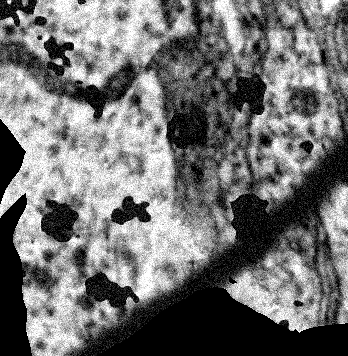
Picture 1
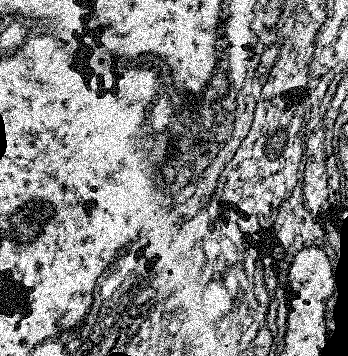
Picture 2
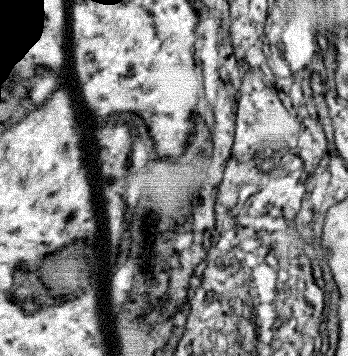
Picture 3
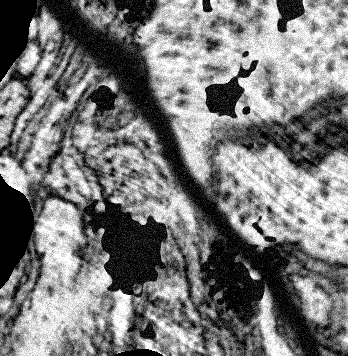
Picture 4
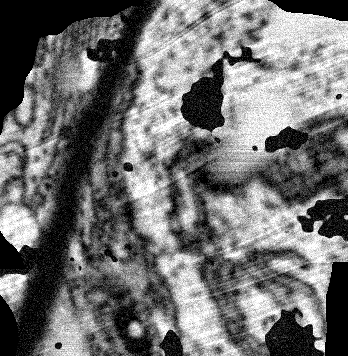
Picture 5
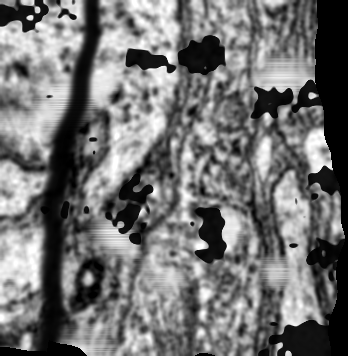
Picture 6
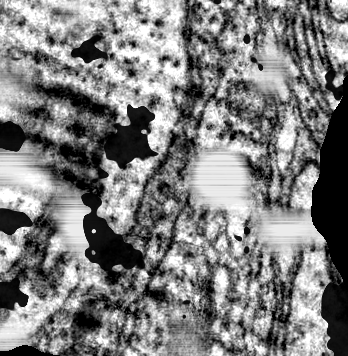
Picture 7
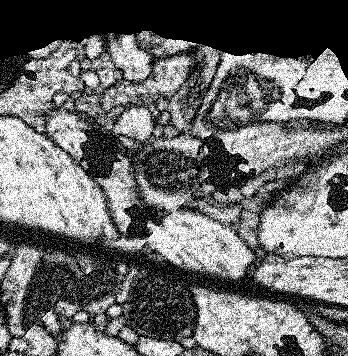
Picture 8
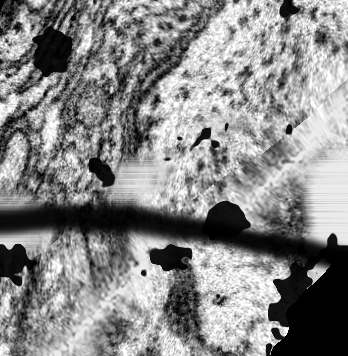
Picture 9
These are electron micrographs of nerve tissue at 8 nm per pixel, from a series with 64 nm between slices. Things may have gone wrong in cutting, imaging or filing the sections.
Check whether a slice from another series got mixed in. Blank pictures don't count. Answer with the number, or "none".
8

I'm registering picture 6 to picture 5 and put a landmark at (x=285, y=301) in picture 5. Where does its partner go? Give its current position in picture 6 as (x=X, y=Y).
(x=7, y=253)

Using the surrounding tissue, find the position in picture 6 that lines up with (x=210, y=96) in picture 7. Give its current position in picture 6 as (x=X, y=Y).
(x=200, y=110)

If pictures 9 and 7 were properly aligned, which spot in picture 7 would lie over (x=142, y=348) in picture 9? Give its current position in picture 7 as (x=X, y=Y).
(x=85, y=286)

